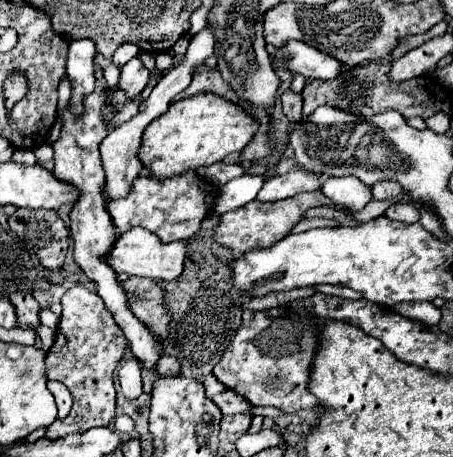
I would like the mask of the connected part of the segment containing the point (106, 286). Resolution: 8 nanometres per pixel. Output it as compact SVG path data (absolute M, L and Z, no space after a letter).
M111 89L83 97L83 113L81 115L75 115L71 111L71 107L67 105L67 109L59 115L61 137L53 143L53 149L55 149L53 175L59 181L75 185L79 189L79 197L73 203L73 209L69 213L69 217L71 217L69 231L75 241L75 249L73 249L75 263L83 269L83 273L89 279L93 279L97 283L97 295L105 301L107 309L123 325L121 329L125 329L125 337L129 341L131 353L135 357L139 357L139 361L147 369L151 369L157 363L157 359L161 357L161 345L157 341L153 341L149 329L133 317L133 313L127 307L125 291L121 289L121 285L117 281L117 275L113 273L113 269L109 269L105 265L105 261L101 261L101 257L105 257L105 253L109 253L109 245L113 243L113 237L117 237L117 229L113 225L111 215L105 209L105 195L103 195L105 171L101 167L99 145L115 127L119 127L121 123L129 121L135 115L137 115L137 105L131 103L123 91L111 91Z

